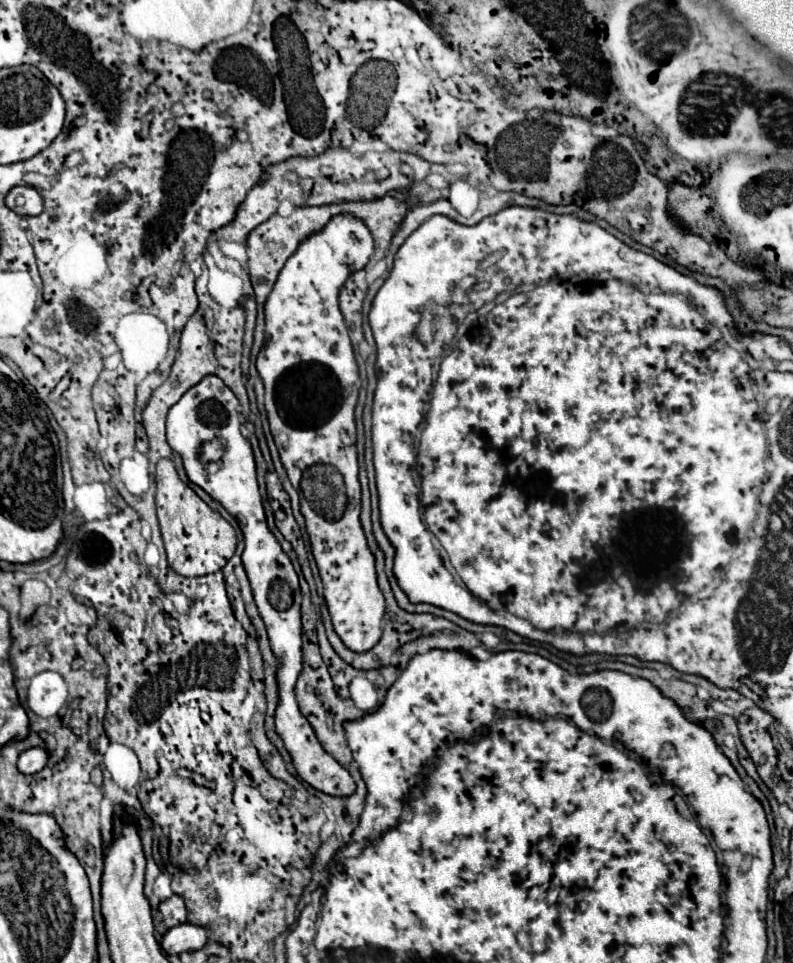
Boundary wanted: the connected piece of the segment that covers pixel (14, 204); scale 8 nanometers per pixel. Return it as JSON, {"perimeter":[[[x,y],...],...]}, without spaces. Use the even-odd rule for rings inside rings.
{"perimeter":[[[16,186],[6,196],[6,206],[22,216],[38,216],[44,210],[42,196],[32,186]]]}

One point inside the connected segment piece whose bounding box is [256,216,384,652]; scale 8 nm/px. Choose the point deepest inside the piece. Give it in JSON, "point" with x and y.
{"point":[307,364]}

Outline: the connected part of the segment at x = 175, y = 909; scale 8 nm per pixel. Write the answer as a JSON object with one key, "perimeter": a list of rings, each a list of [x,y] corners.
{"perimeter":[[[172,896],[172,898],[164,900],[164,902],[160,902],[158,910],[160,910],[162,920],[164,920],[164,924],[168,928],[186,922],[186,904],[184,904],[184,900],[180,896]]]}

